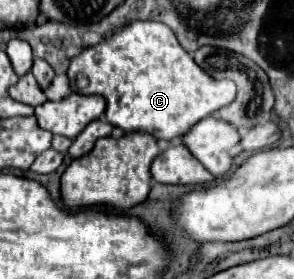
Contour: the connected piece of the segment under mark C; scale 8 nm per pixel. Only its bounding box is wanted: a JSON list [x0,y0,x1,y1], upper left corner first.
[68,21,236,139]

